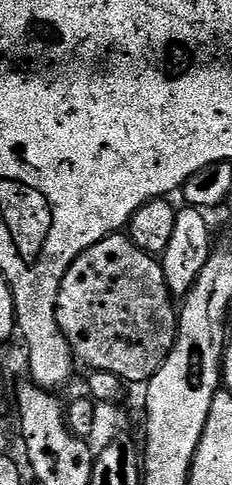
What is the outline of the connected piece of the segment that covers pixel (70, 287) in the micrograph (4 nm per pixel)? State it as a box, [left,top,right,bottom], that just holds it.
[57,233,178,381]

